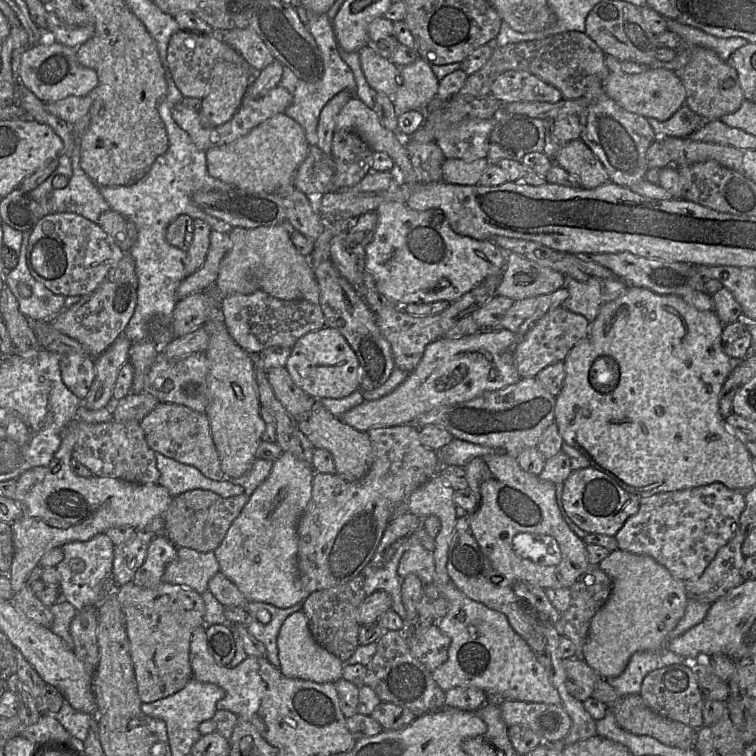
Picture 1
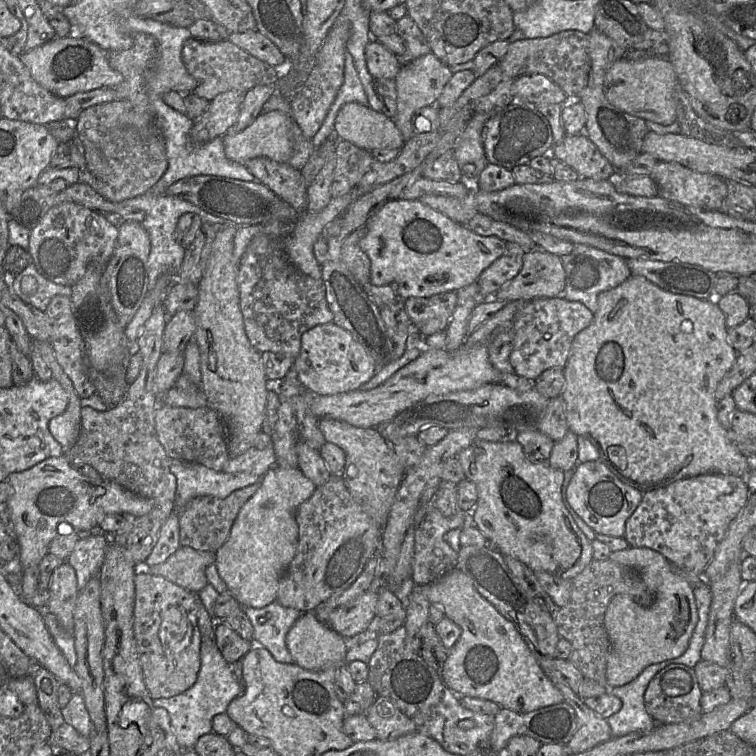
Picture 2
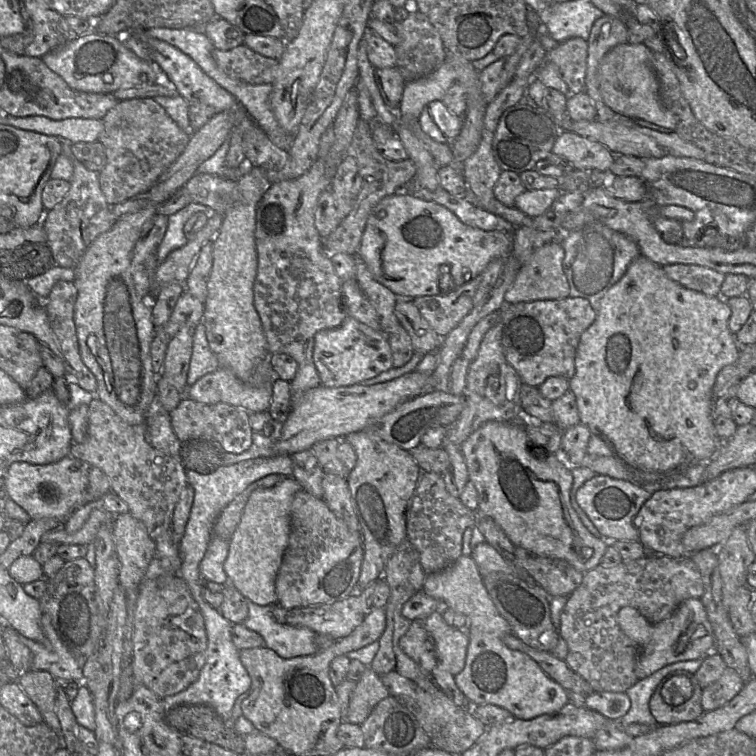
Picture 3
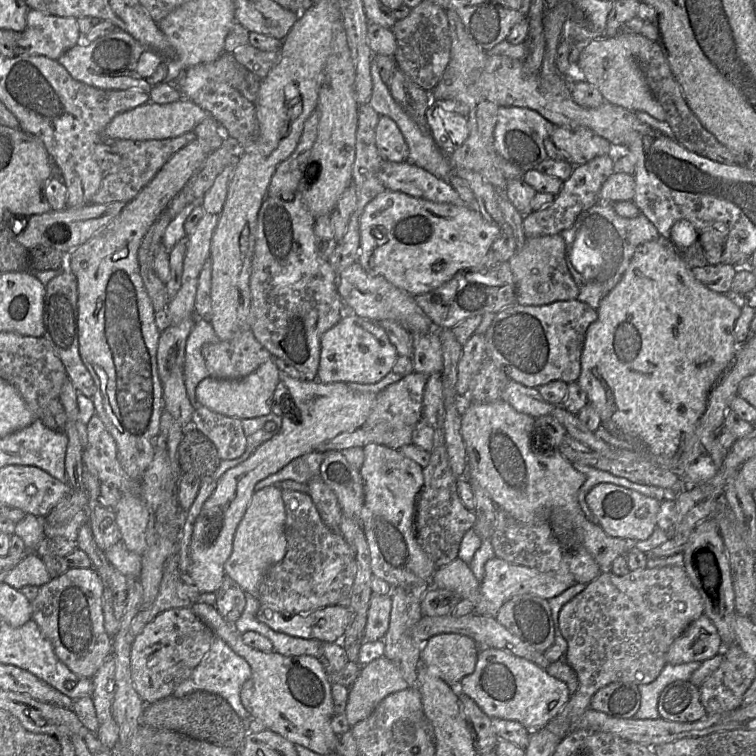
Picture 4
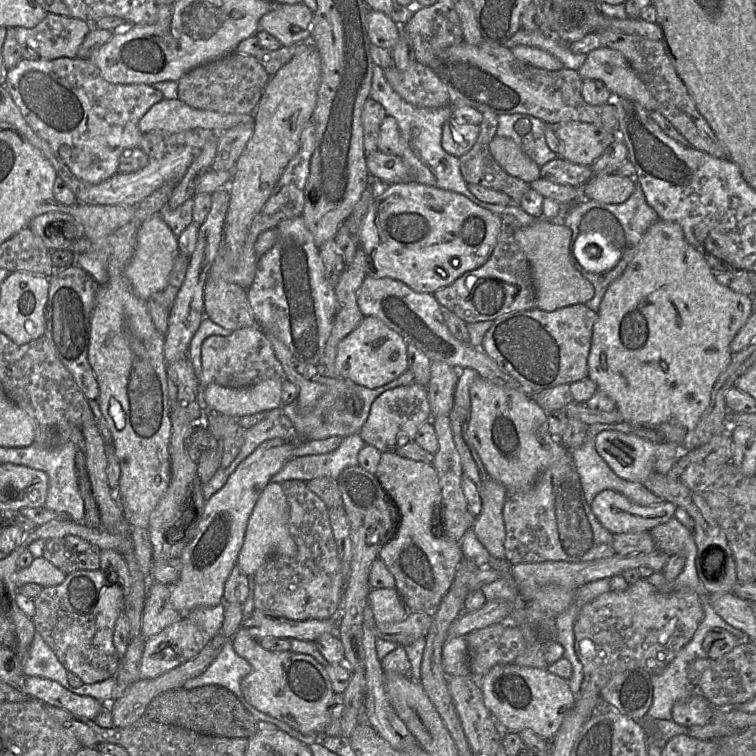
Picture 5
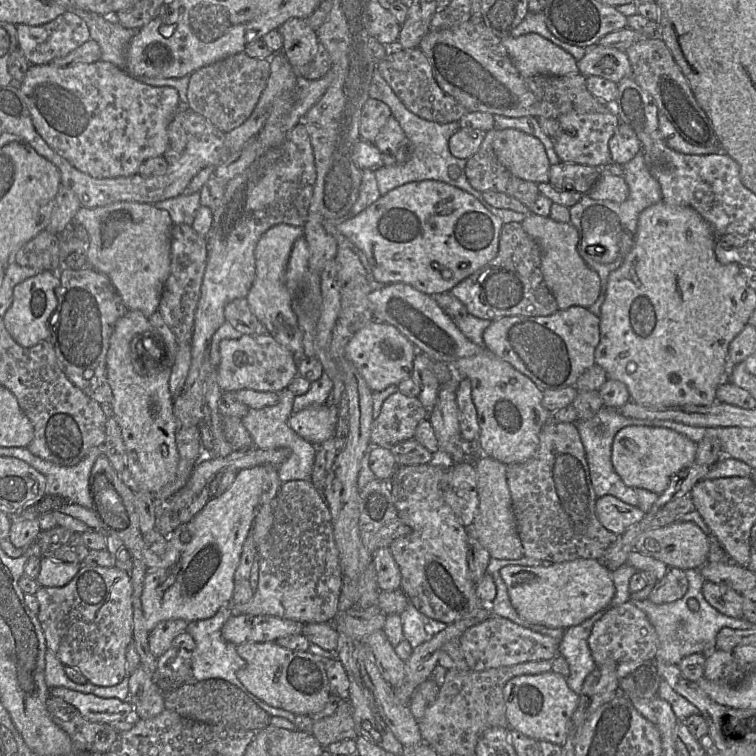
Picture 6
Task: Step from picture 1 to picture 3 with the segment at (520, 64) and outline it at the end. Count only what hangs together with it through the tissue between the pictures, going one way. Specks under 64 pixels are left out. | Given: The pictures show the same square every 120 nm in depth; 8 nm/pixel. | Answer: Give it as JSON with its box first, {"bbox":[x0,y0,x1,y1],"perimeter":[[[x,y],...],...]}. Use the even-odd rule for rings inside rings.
{"bbox":[545,37,588,94],"perimeter":[[[580,37],[559,43],[546,53],[545,61],[554,63],[567,84],[570,94],[585,91],[588,42]]]}

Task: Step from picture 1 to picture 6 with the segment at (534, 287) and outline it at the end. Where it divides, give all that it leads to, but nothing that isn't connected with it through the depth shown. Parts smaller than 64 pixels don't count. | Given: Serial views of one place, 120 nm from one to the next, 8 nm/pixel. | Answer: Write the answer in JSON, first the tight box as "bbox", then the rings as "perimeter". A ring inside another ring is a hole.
{"bbox":[521,213,600,310],"perimeter":[[[533,213],[521,223],[523,230],[537,242],[541,250],[541,271],[545,284],[554,296],[559,310],[571,306],[588,308],[600,293],[600,278],[590,269],[578,251],[579,234],[571,223],[562,223]]]}

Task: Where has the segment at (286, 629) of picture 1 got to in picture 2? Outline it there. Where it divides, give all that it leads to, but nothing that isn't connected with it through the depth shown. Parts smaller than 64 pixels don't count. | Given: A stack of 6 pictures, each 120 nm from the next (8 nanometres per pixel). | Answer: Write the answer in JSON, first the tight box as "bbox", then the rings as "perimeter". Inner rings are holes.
{"bbox":[286,612,349,671],"perimeter":[[[302,612],[286,635],[293,662],[310,671],[346,663],[349,641],[322,624],[313,612]]]}

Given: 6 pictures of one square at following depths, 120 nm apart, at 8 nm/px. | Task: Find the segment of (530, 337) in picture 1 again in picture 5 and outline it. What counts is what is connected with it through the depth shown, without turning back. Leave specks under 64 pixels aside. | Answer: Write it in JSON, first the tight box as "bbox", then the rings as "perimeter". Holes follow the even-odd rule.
{"bbox":[476,304,598,394],"perimeter":[[[575,304],[560,308],[553,312],[546,312],[537,308],[532,310],[513,312],[495,319],[492,323],[492,326],[486,332],[481,347],[476,348],[480,348],[481,350],[483,350],[492,360],[496,362],[496,364],[500,367],[501,370],[503,370],[509,376],[517,380],[526,392],[528,392],[529,394],[535,394],[541,390],[553,388],[559,385],[570,385],[571,383],[583,380],[588,377],[587,361],[591,348],[593,326],[597,319],[598,314],[589,309],[585,304]]]}

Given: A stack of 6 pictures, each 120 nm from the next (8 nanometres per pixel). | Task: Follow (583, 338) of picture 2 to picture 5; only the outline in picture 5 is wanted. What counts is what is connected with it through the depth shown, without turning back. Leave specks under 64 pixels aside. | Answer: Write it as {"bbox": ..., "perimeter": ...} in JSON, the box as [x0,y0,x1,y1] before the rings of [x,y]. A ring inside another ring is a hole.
{"bbox":[588,219,753,447],"perimeter":[[[658,219],[644,233],[637,251],[620,277],[607,288],[598,311],[598,319],[593,326],[591,348],[588,356],[588,378],[594,381],[597,391],[605,392],[616,403],[616,410],[623,418],[623,423],[631,426],[642,426],[656,431],[663,442],[682,447],[697,426],[701,415],[710,403],[711,391],[720,374],[731,361],[730,344],[738,331],[753,313],[753,302],[749,295],[737,293],[719,284],[714,271],[708,265],[704,256],[690,245],[678,223]]]}

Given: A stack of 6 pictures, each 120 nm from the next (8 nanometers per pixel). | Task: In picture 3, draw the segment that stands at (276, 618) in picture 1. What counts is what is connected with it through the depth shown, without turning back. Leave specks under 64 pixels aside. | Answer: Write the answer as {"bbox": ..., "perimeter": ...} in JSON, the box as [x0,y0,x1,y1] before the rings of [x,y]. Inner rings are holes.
{"bbox":[243,600,320,659],"perimeter":[[[247,600],[248,616],[243,625],[259,633],[265,640],[265,646],[275,651],[280,657],[289,659],[314,655],[320,651],[317,644],[317,633],[307,627],[296,627],[278,623],[272,616],[273,605],[260,606]]]}

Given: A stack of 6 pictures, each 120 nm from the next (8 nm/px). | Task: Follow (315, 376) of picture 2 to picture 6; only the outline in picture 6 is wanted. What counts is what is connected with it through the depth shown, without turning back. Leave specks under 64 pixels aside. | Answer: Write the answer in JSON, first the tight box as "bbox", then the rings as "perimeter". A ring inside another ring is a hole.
{"bbox":[344,321,417,392],"perimeter":[[[371,321],[354,333],[344,349],[345,358],[354,364],[373,392],[380,392],[391,385],[397,386],[411,378],[417,353],[414,344],[395,326],[379,321]]]}

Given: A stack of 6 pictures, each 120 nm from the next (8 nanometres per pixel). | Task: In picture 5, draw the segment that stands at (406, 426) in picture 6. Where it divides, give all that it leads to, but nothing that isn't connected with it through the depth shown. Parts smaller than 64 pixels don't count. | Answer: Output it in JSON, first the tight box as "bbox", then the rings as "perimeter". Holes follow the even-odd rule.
{"bbox":[359,382,431,452],"perimeter":[[[416,382],[411,385],[389,389],[378,396],[372,403],[369,416],[359,431],[366,445],[383,452],[395,452],[403,445],[415,440],[421,424],[431,420],[427,387]]]}

